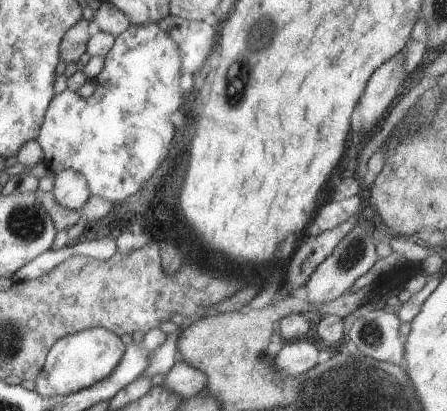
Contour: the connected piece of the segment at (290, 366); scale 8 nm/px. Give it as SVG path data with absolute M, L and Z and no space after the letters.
M306 338L293 342L284 341L282 349L273 360L273 368L283 376L295 378L317 365L317 354L321 347L318 343L307 341Z

